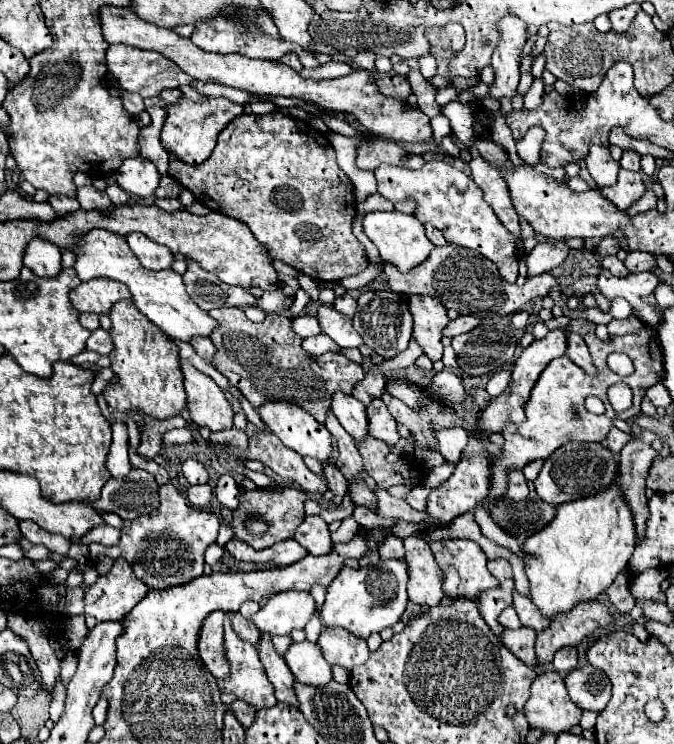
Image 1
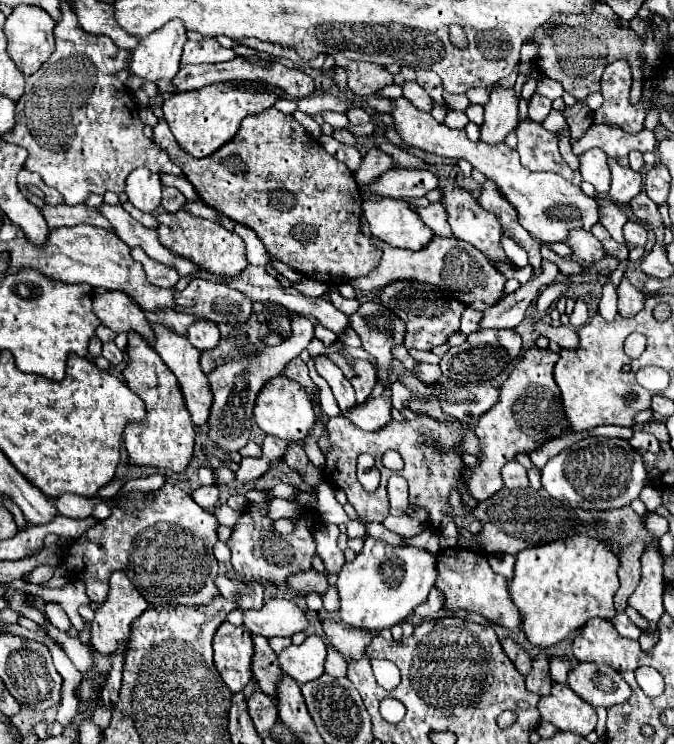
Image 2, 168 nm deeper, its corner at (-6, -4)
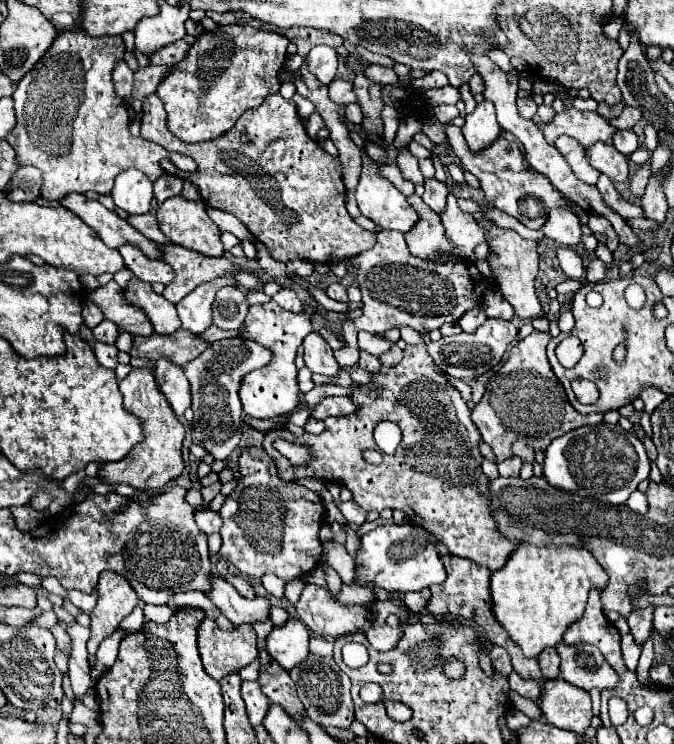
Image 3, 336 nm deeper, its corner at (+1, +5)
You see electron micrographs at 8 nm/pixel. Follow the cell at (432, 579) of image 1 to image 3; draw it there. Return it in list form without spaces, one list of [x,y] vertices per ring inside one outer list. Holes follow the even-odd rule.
[[[418,591],[418,593],[404,593],[404,605],[414,611],[414,613],[422,613],[426,603],[428,603],[430,593],[428,591]]]

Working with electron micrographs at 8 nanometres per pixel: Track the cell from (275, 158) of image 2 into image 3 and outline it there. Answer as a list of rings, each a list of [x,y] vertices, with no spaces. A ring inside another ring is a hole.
[[[156,93],[152,97],[146,97],[142,101],[142,119],[140,119],[140,135],[146,141],[160,143],[166,151],[178,151],[184,155],[190,155],[198,163],[196,173],[184,173],[176,169],[168,159],[164,159],[160,165],[166,173],[178,175],[184,181],[190,181],[198,187],[202,201],[208,207],[232,213],[238,217],[248,231],[260,239],[270,255],[278,261],[294,261],[294,259],[306,259],[306,261],[320,261],[320,263],[334,263],[340,259],[356,257],[362,251],[368,251],[376,245],[376,233],[366,231],[360,225],[354,223],[354,219],[346,211],[346,187],[342,183],[342,167],[336,155],[326,153],[318,141],[310,139],[304,121],[300,119],[296,111],[296,103],[292,99],[284,99],[280,95],[270,95],[264,99],[264,103],[258,109],[246,111],[236,125],[212,139],[202,143],[184,143],[178,137],[174,137],[166,125],[166,111],[162,101]]]

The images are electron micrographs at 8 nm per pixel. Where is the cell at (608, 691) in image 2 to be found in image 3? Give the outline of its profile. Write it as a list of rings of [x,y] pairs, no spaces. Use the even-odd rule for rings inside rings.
[[[560,643],[556,649],[558,649],[558,655],[562,659],[562,663],[560,663],[560,677],[564,681],[568,681],[568,683],[572,683],[572,685],[576,685],[580,689],[586,689],[586,691],[590,691],[594,687],[608,689],[608,687],[616,687],[618,685],[616,671],[606,663],[606,659],[602,657],[602,653],[596,647],[592,647],[592,645],[564,645],[564,643]]]

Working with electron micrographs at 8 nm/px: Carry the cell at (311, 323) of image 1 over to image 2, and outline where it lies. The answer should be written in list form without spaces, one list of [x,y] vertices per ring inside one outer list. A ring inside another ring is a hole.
[[[295,316],[291,318],[291,334],[283,340],[279,346],[267,346],[259,356],[251,356],[249,360],[239,360],[239,362],[229,362],[219,368],[215,368],[209,374],[211,390],[213,390],[213,406],[211,406],[211,416],[209,416],[209,438],[223,448],[225,452],[239,450],[247,444],[251,436],[251,418],[253,418],[253,406],[259,390],[267,380],[277,376],[285,364],[299,356],[301,350],[307,348],[307,344],[313,340],[313,322],[307,320],[305,316]]]

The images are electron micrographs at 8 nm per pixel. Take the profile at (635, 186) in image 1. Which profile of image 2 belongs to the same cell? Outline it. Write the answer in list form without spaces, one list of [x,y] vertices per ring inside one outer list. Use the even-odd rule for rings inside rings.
[[[609,158],[609,168],[611,168],[611,176],[613,176],[609,196],[615,204],[627,206],[643,190],[641,174],[631,168],[619,166],[615,158]]]

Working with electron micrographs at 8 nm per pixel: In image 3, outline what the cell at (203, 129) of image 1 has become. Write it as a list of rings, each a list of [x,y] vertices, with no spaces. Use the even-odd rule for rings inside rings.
[[[226,25],[218,27],[216,31],[202,33],[190,45],[188,57],[176,63],[176,69],[172,69],[172,73],[168,73],[164,81],[160,81],[160,89],[156,89],[156,95],[166,107],[170,131],[186,143],[198,143],[224,135],[228,129],[234,127],[234,123],[244,111],[256,109],[266,95],[278,93],[282,85],[280,75],[286,61],[288,43],[290,39],[282,33],[268,33],[250,25]]]

